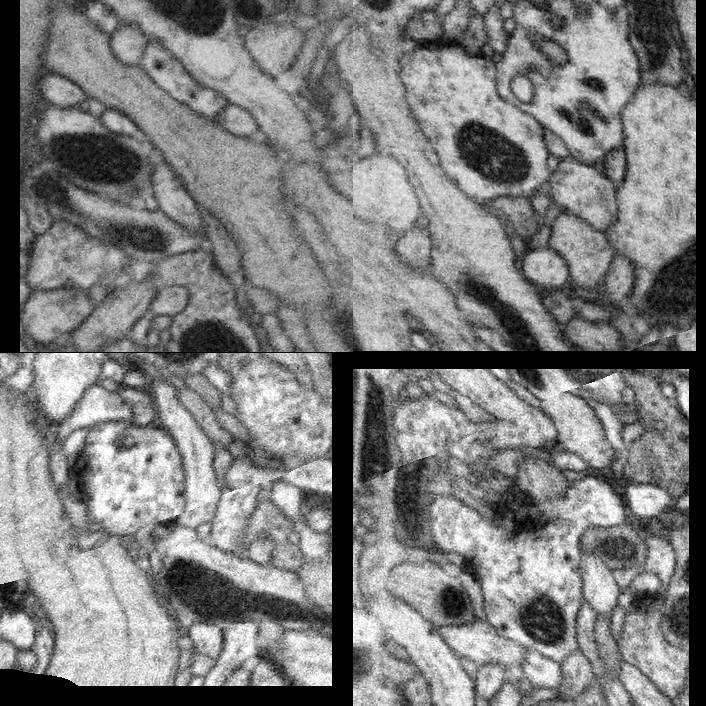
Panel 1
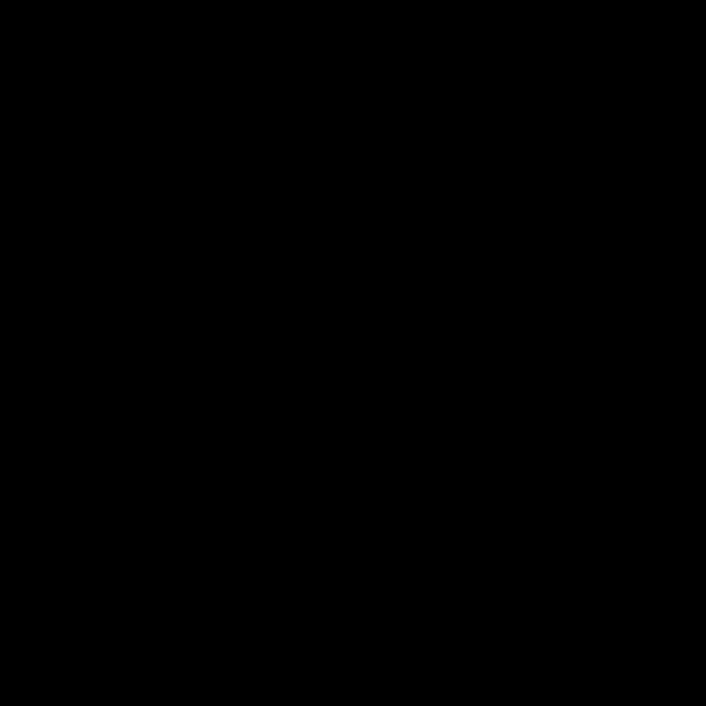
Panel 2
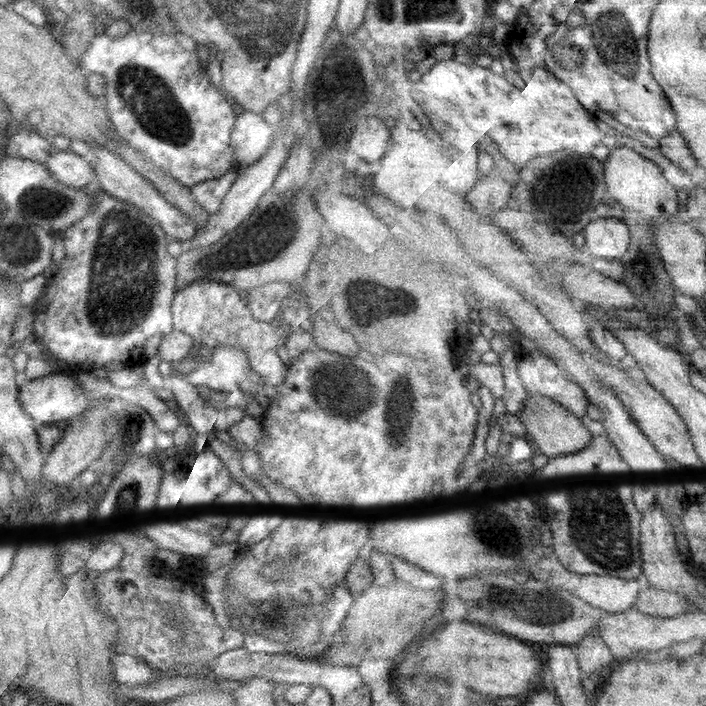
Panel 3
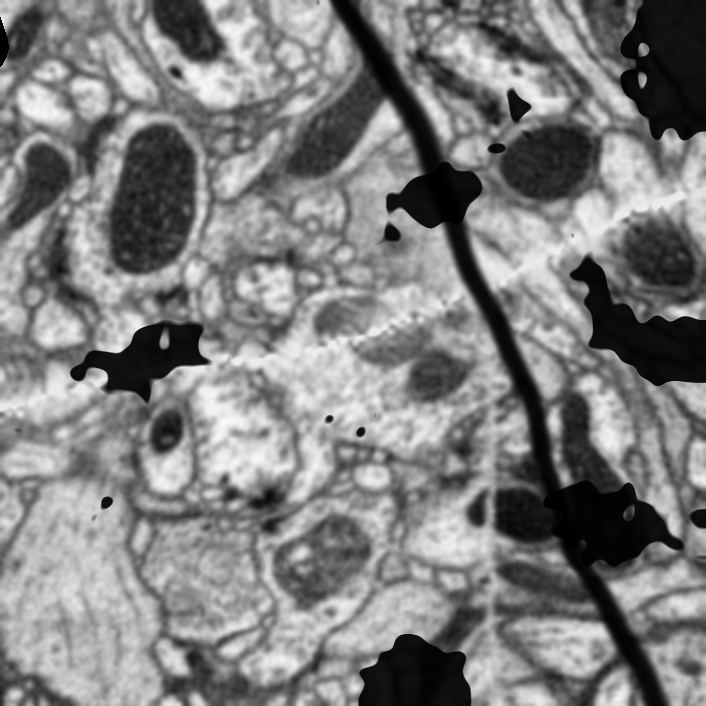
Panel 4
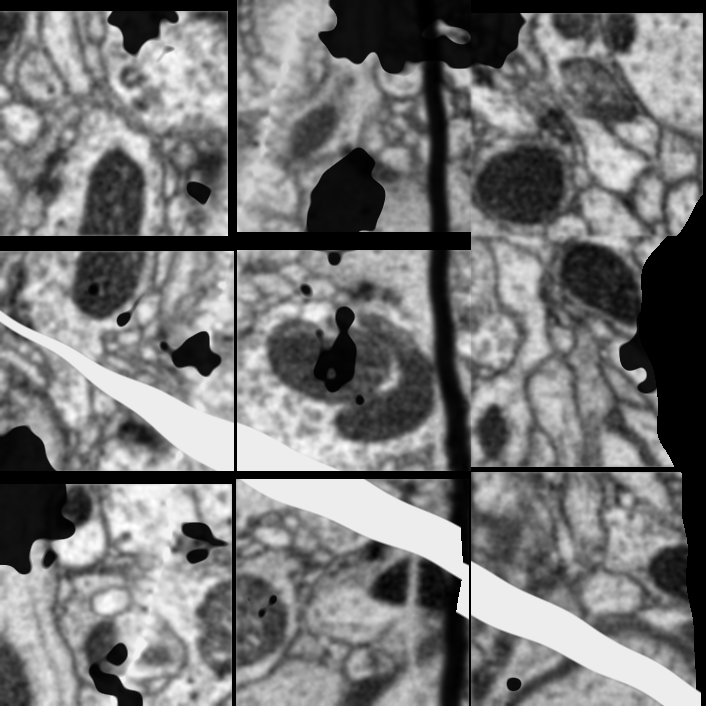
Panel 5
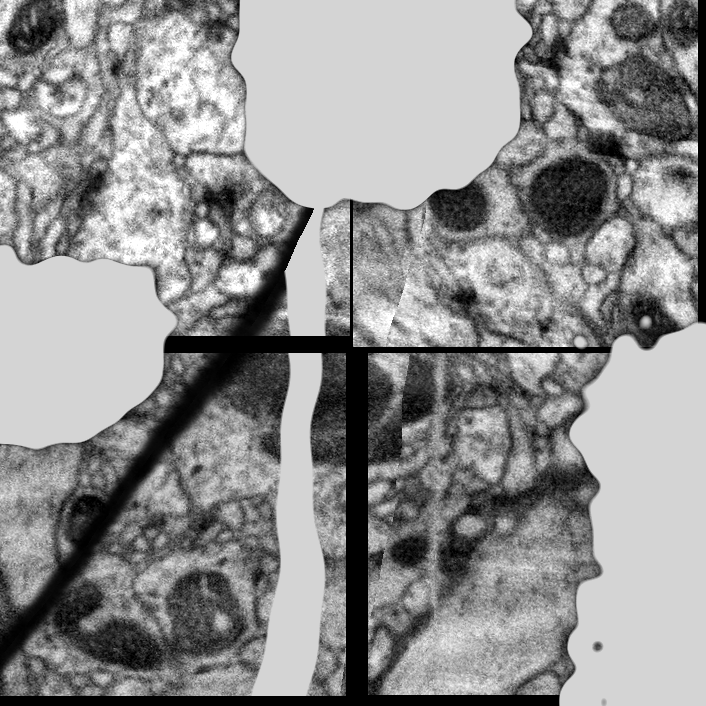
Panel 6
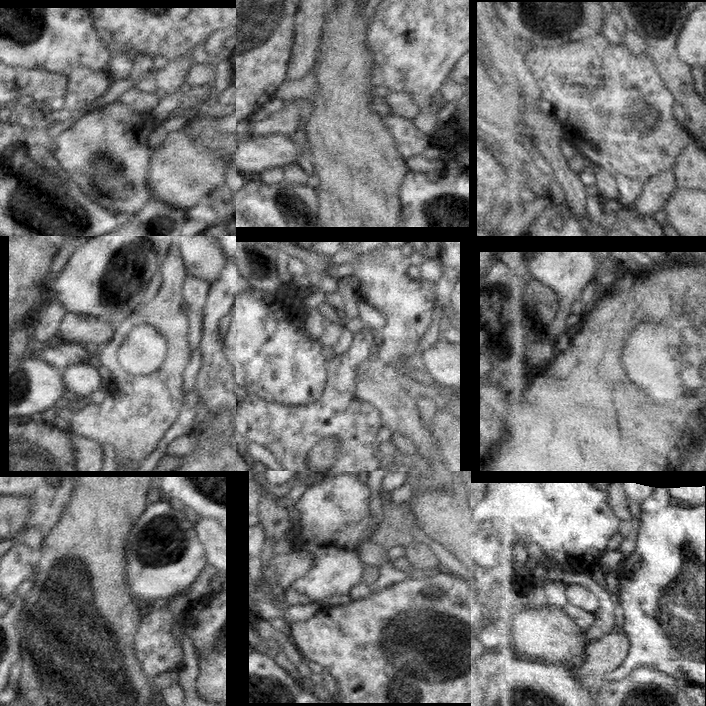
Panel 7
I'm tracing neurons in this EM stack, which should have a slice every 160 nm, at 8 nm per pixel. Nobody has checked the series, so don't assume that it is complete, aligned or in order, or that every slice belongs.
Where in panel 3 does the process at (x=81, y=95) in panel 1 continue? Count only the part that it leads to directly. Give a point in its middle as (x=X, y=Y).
(x=35, y=147)

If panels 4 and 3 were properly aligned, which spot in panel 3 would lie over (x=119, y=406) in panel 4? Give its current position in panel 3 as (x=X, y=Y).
(x=72, y=503)

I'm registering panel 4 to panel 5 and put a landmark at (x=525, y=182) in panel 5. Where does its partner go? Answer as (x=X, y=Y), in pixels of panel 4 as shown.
(x=552, y=159)

